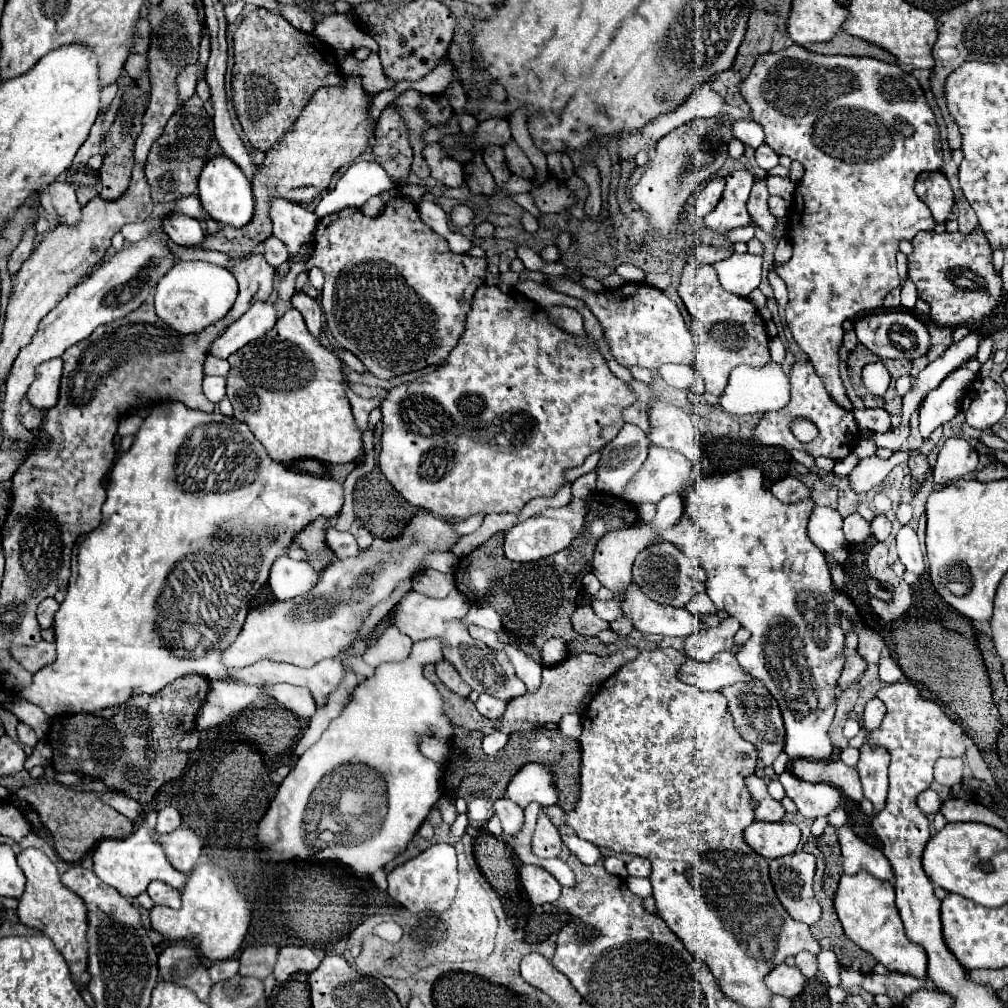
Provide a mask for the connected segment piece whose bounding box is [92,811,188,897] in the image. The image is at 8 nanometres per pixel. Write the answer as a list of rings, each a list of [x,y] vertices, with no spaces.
[[[150,811],[146,815],[146,823],[136,831],[132,833],[128,839],[104,839],[96,851],[94,851],[94,873],[100,881],[108,883],[110,887],[114,887],[118,893],[122,893],[124,897],[138,897],[140,893],[146,891],[148,883],[158,879],[158,881],[164,881],[168,883],[170,887],[174,889],[182,889],[188,881],[188,875],[186,873],[180,873],[176,871],[166,855],[164,855],[164,849],[162,845],[158,845],[154,839],[152,839],[152,829],[156,827],[156,811]]]

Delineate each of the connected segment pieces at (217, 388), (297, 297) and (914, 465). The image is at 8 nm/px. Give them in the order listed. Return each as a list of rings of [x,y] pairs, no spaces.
[[[204,377],[204,395],[218,403],[226,397],[226,379],[224,377]]]
[[[296,291],[292,295],[292,307],[302,313],[308,331],[318,339],[320,329],[322,329],[322,307],[320,307],[320,303],[316,299],[312,299],[310,295],[306,295],[304,291]]]
[[[912,449],[912,451],[910,451],[908,467],[910,467],[910,471],[912,471],[912,479],[914,479],[910,491],[912,491],[912,493],[918,493],[918,491],[920,491],[920,485],[918,485],[918,483],[920,483],[920,481],[926,477],[926,473],[930,471],[930,465],[928,465],[926,455],[922,455],[918,449]]]

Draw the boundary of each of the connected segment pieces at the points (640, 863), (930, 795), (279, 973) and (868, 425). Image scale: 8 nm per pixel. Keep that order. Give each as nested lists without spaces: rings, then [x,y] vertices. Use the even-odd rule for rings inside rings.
[[[634,857],[626,867],[628,867],[628,875],[634,875],[634,877],[650,875],[650,861],[646,861],[644,857]]]
[[[926,789],[926,791],[922,791],[922,793],[918,795],[918,807],[920,807],[926,815],[934,815],[934,813],[940,811],[942,801],[940,801],[940,797],[938,797],[936,791]]]
[[[310,947],[278,949],[278,961],[274,967],[274,977],[278,983],[286,981],[296,971],[314,971],[322,963],[322,955]]]
[[[880,407],[854,411],[854,417],[856,417],[858,429],[868,429],[876,433],[886,433],[890,429],[890,415]]]

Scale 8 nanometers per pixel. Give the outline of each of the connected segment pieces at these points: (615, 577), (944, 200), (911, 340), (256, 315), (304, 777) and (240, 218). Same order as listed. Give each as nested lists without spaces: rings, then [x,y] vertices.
[[[636,523],[606,533],[596,545],[592,573],[616,595],[620,587],[632,581],[632,563],[636,555],[650,545],[650,537],[654,537],[654,533],[650,533],[650,523]]]
[[[924,171],[916,181],[916,195],[930,207],[936,223],[944,223],[954,205],[954,193],[944,173]]]
[[[886,311],[886,313],[870,313],[860,317],[854,323],[854,331],[858,341],[874,355],[882,359],[918,359],[930,349],[930,335],[926,325],[912,315],[910,311]]]
[[[270,301],[254,303],[248,313],[244,313],[238,321],[234,321],[214,345],[210,345],[208,355],[218,359],[228,359],[234,351],[244,347],[246,343],[262,337],[266,329],[270,331],[276,323],[276,309]]]
[[[418,641],[406,661],[382,663],[374,677],[356,687],[354,699],[346,703],[342,715],[334,719],[322,737],[298,759],[294,769],[280,783],[266,815],[260,819],[256,849],[262,853],[262,861],[272,865],[292,859],[338,861],[358,875],[374,875],[406,849],[432,805],[440,799],[440,765],[426,759],[418,751],[416,741],[422,735],[430,735],[428,725],[438,725],[438,737],[444,741],[454,735],[454,725],[444,715],[440,693],[422,673],[426,663],[442,659],[442,641]]]
[[[226,155],[212,157],[202,173],[200,173],[200,185],[198,185],[198,195],[202,201],[204,211],[216,219],[220,225],[232,225],[232,227],[242,227],[252,219],[254,213],[254,197],[252,197],[252,187],[248,177],[230,161]]]

